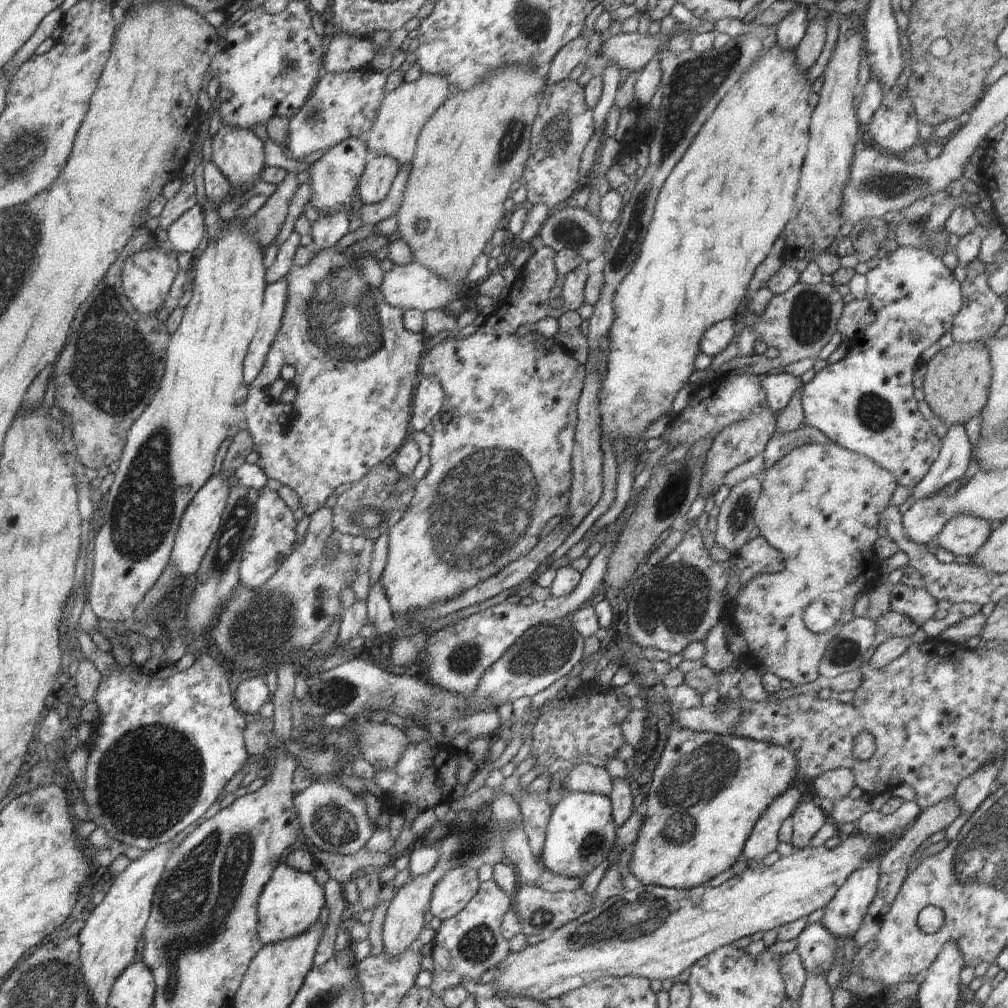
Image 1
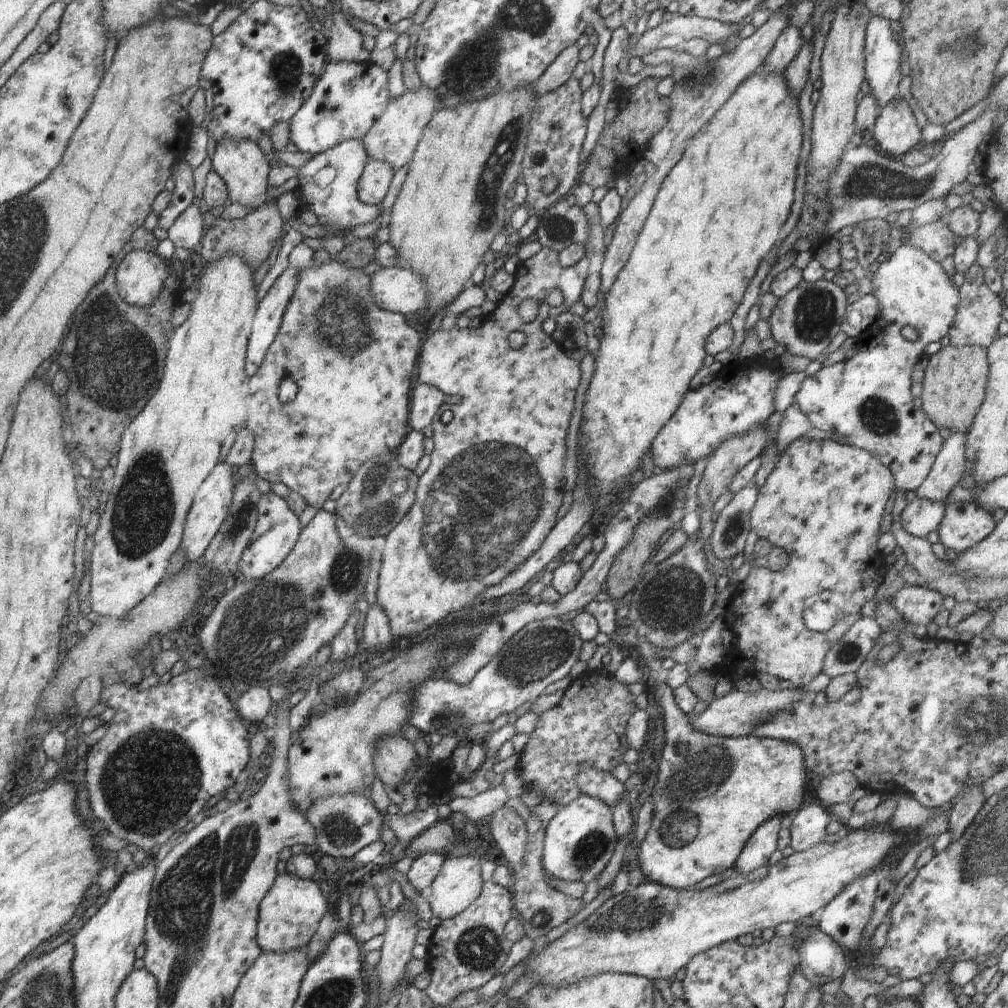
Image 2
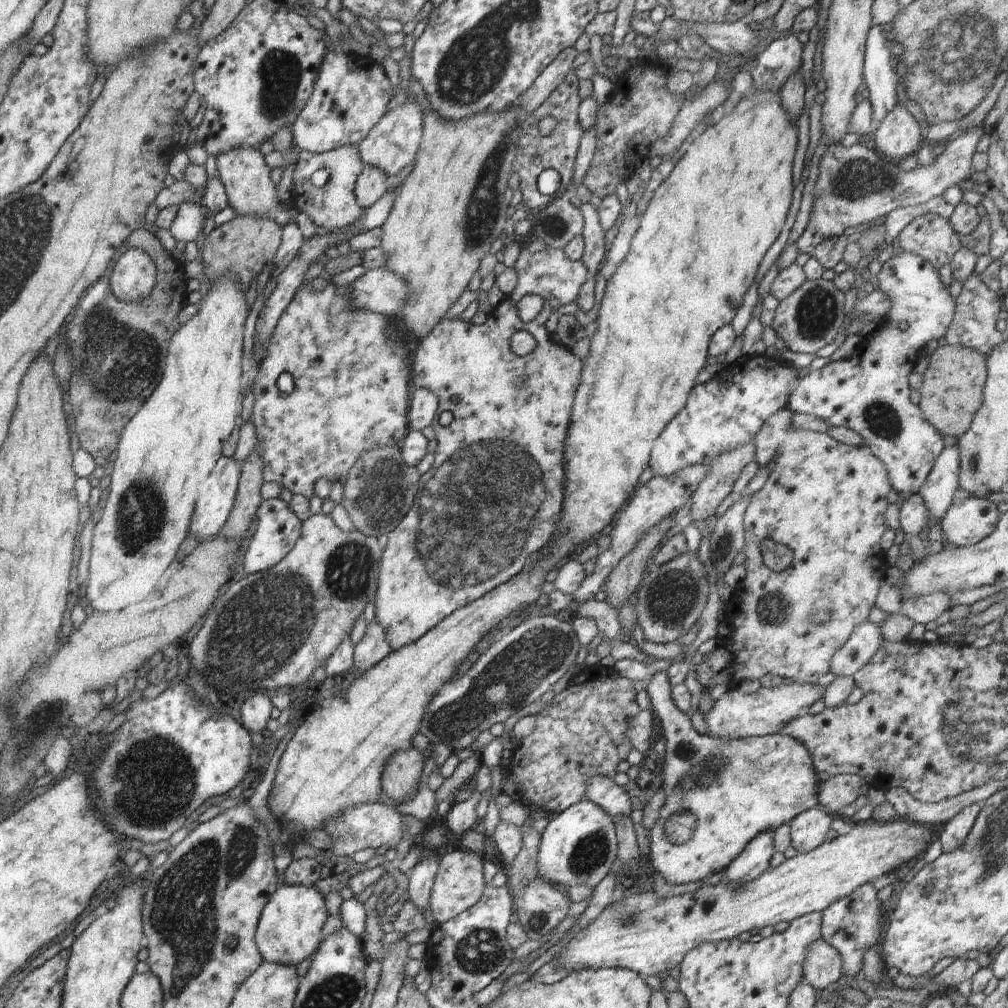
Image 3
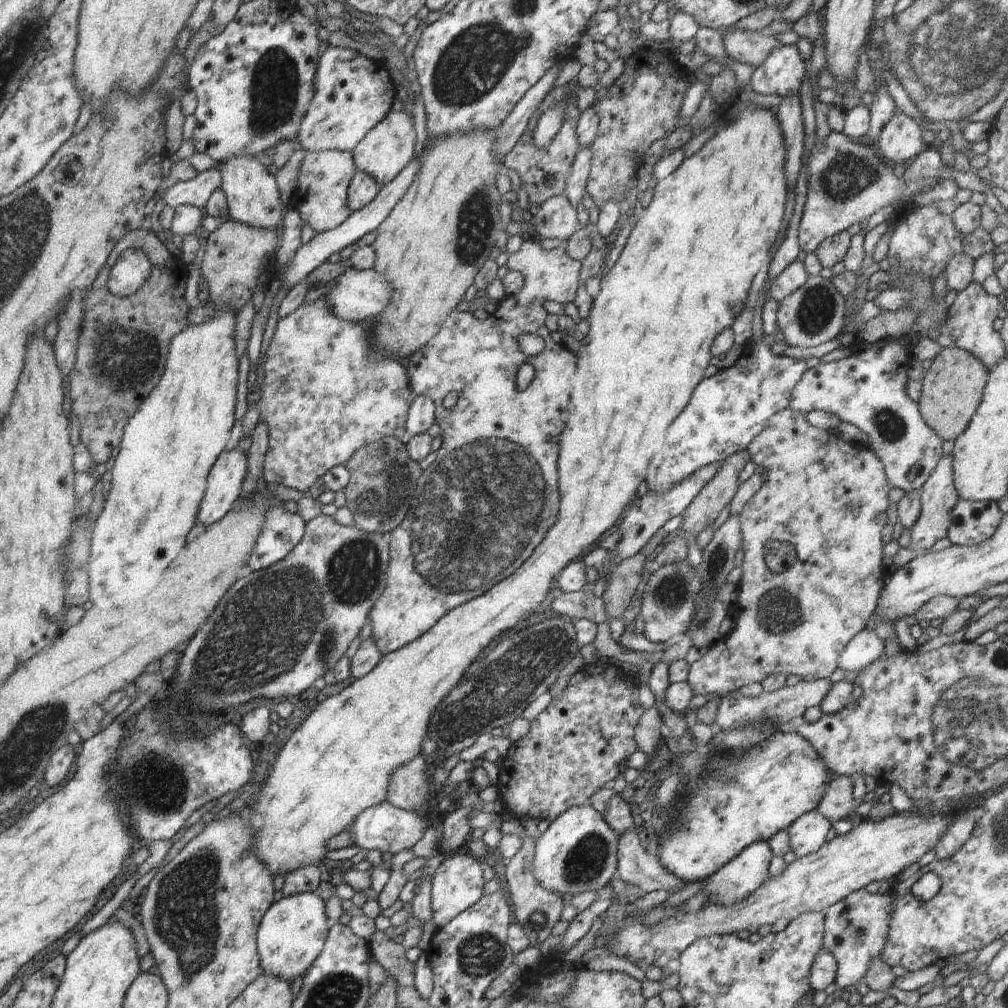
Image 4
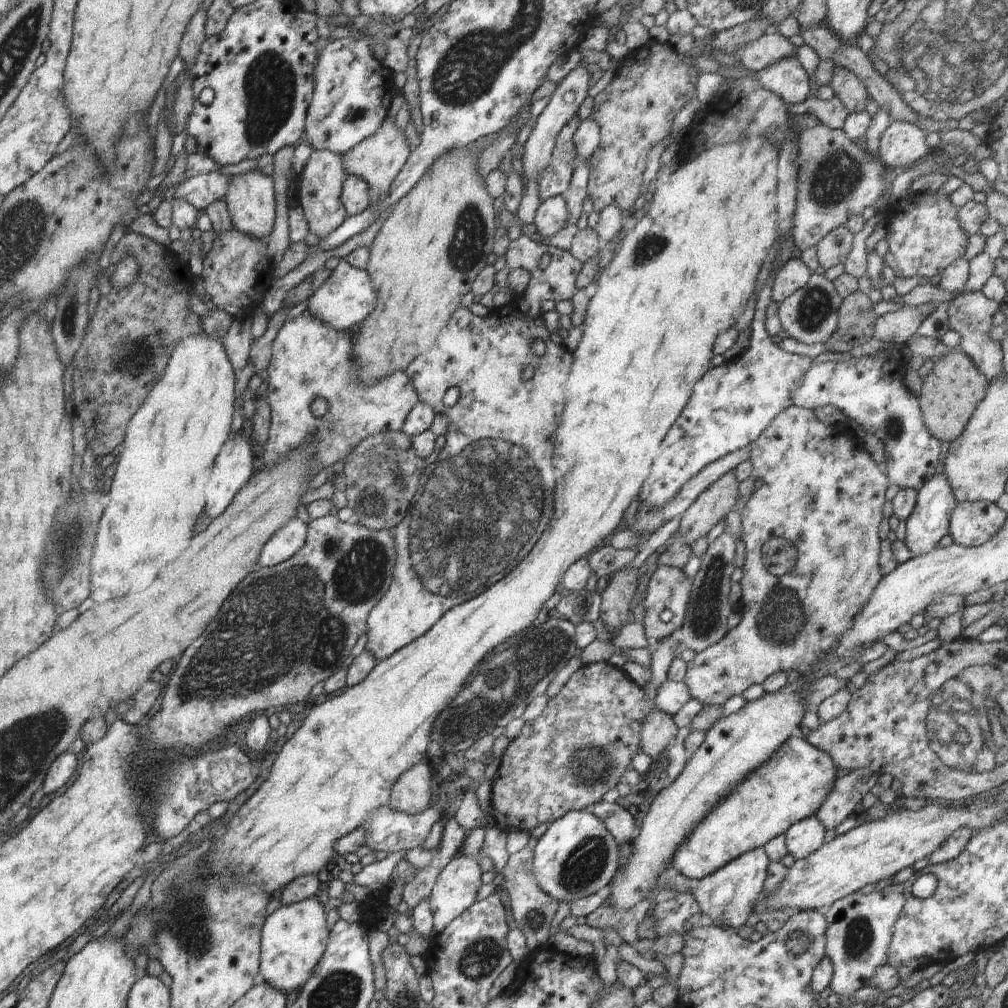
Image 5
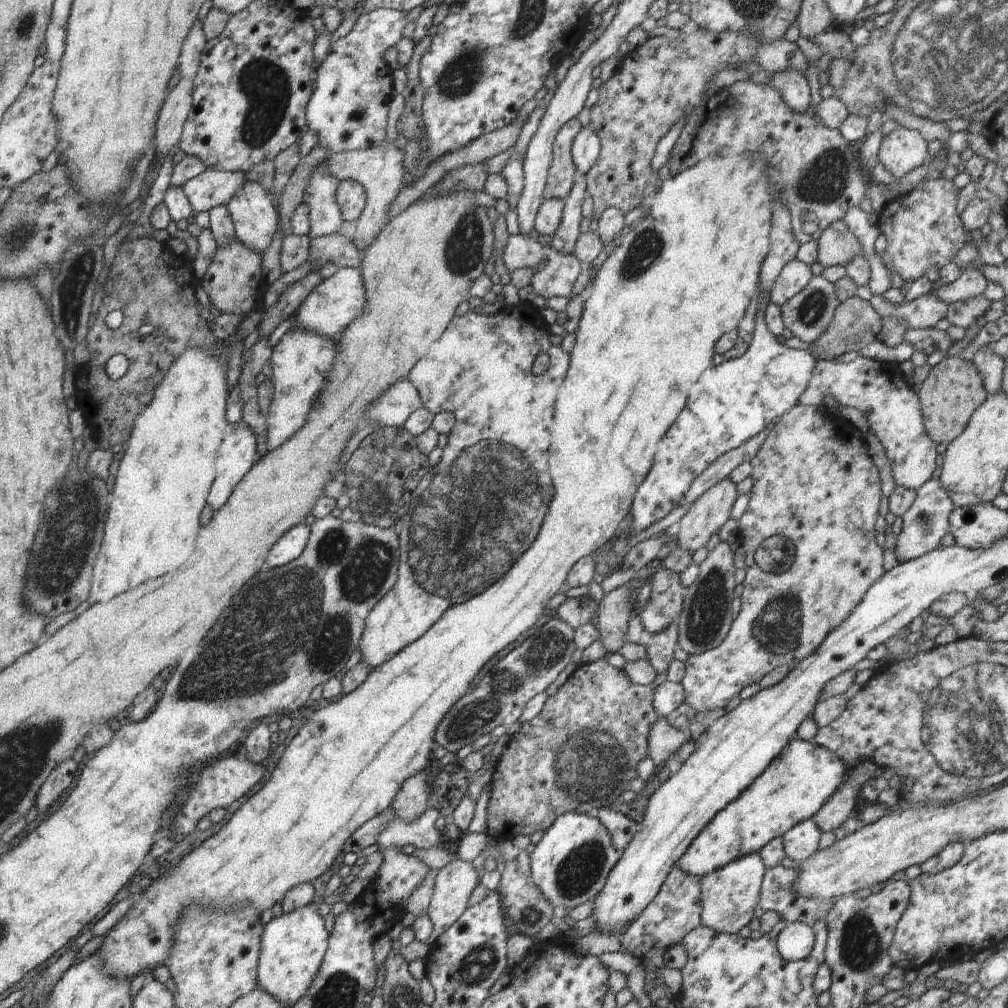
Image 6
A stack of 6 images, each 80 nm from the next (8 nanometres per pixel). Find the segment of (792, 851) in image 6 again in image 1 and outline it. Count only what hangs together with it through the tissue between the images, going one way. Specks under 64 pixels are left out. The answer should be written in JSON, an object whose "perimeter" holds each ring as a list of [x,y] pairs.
{"perimeter":[[[799,800],[795,811],[791,814],[793,820],[791,844],[796,849],[804,849],[809,846],[813,836],[828,820],[824,813],[818,801],[802,802]]]}

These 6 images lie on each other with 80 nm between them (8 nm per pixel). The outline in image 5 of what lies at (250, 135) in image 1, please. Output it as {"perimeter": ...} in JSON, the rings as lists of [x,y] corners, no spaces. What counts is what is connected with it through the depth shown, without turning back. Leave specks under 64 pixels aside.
{"perimeter":[[[254,168],[245,174],[229,177],[230,184],[228,184],[224,200],[233,228],[254,238],[269,238],[276,220],[276,190],[273,176],[267,176]]]}

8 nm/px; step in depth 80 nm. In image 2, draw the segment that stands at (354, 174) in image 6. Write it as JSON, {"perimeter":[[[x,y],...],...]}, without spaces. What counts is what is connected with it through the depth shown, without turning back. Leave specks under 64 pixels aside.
{"perimeter":[[[423,85],[416,92],[406,91],[399,99],[389,100],[382,116],[361,138],[368,160],[387,162],[395,171],[409,164],[424,134],[424,127],[430,122],[438,108],[440,108],[440,100],[437,94]]]}

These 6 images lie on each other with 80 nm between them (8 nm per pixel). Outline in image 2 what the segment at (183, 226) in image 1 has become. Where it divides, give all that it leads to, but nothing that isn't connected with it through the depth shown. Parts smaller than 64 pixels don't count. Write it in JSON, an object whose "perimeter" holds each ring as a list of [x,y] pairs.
{"perimeter":[[[192,203],[167,230],[168,238],[176,247],[181,246],[190,250],[197,250],[205,233],[202,221],[203,216],[200,209]]]}

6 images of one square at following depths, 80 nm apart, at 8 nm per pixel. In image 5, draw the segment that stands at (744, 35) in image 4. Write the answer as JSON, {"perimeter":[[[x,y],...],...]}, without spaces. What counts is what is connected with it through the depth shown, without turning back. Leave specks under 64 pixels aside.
{"perimeter":[[[764,34],[755,42],[739,49],[736,57],[743,68],[758,72],[772,67],[780,60],[797,57],[797,49],[780,34]]]}

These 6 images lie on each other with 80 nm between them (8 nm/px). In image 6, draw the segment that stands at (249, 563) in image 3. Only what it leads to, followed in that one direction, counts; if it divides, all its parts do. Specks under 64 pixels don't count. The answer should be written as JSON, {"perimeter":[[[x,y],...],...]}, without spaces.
{"perimeter":[[[305,523],[296,524],[288,530],[280,540],[278,544],[270,550],[266,562],[277,568],[278,566],[284,566],[289,564],[292,560],[296,560],[298,556],[302,555],[308,538],[310,537],[310,528]]]}

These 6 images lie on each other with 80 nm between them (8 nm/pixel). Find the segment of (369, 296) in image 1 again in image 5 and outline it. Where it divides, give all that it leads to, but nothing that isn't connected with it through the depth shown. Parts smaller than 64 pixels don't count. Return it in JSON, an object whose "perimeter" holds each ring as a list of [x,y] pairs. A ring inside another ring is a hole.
{"perimeter":[[[306,310],[297,316],[294,319],[286,320],[284,322],[284,326],[280,328],[278,335],[274,338],[274,341],[271,345],[271,358],[270,363],[268,364],[267,371],[269,376],[268,379],[268,390],[266,395],[266,402],[268,402],[268,406],[270,406],[270,418],[271,418],[271,426],[269,430],[269,438],[268,442],[264,445],[262,452],[260,452],[258,464],[262,465],[264,468],[272,468],[274,464],[278,464],[278,462],[282,462],[290,452],[294,452],[294,450],[300,450],[302,446],[306,446],[306,444],[316,444],[316,446],[312,446],[312,448],[316,448],[316,452],[314,452],[314,456],[312,456],[312,460],[314,462],[310,462],[310,466],[306,466],[312,474],[317,475],[325,468],[336,464],[336,462],[342,460],[345,462],[346,458],[348,458],[348,454],[352,452],[353,448],[356,448],[362,440],[366,440],[369,436],[374,436],[376,434],[382,434],[386,432],[403,432],[404,422],[406,422],[406,418],[408,414],[412,411],[412,408],[416,406],[419,402],[417,393],[411,384],[411,381],[406,376],[405,371],[398,370],[398,372],[394,372],[390,378],[384,378],[384,380],[380,380],[380,382],[376,382],[374,386],[370,386],[370,388],[360,388],[356,382],[354,382],[354,378],[350,380],[350,364],[352,364],[352,360],[350,360],[350,356],[352,356],[352,344],[350,344],[350,338],[346,336],[346,332],[344,330],[334,330],[334,326],[326,326],[326,322],[320,322],[318,318],[314,318],[314,314],[310,314],[310,310]],[[317,398],[323,398],[328,403],[328,410],[326,414],[321,417],[316,417],[313,415],[311,411],[311,404]]]}

